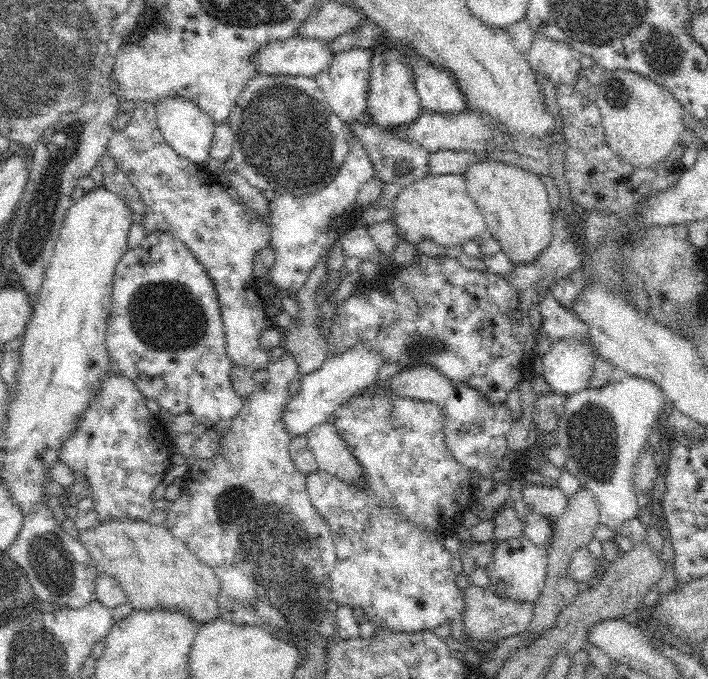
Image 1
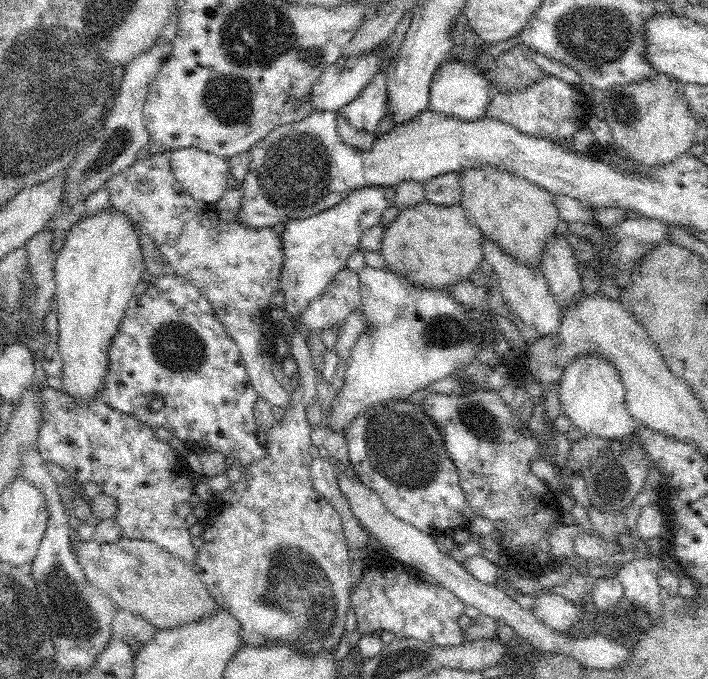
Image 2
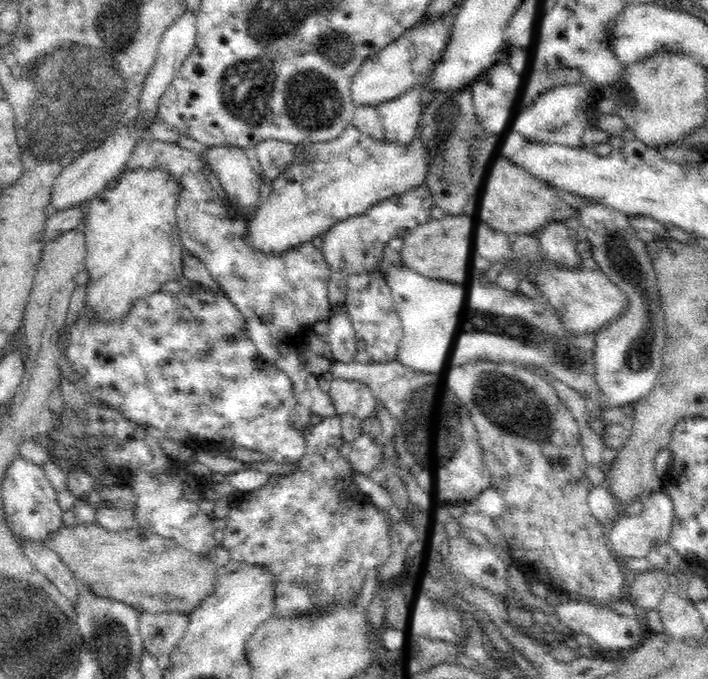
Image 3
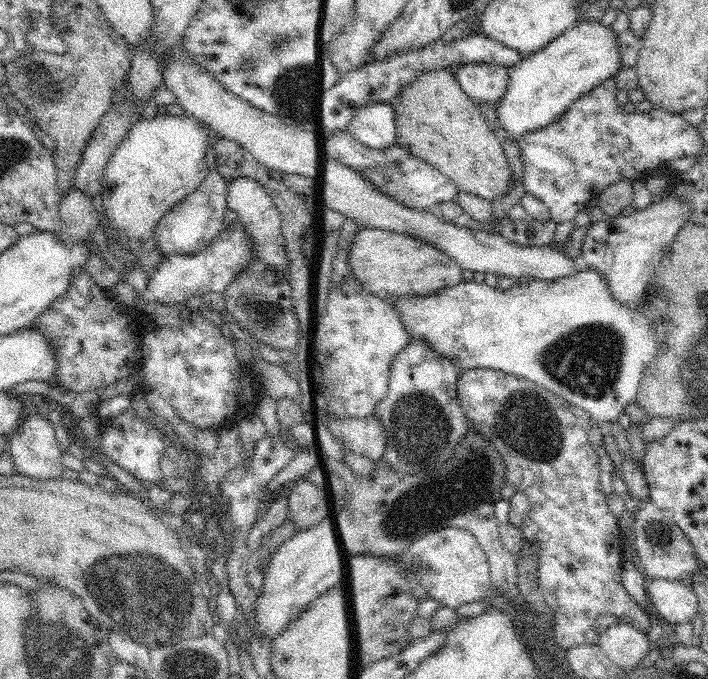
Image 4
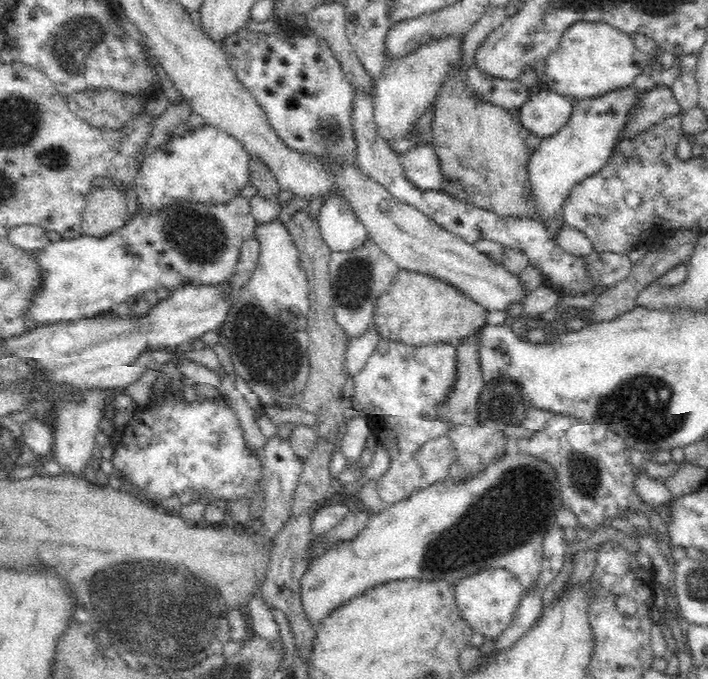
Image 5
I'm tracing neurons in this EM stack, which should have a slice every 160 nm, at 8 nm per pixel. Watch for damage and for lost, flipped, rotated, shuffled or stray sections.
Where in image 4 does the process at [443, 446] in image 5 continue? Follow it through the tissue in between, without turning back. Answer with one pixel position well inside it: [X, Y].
[364, 436]

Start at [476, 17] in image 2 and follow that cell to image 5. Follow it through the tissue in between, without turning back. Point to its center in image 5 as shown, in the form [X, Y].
[594, 59]

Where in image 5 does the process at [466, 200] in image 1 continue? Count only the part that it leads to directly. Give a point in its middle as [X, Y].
[421, 310]

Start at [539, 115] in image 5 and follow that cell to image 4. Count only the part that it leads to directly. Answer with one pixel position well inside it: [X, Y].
[486, 85]

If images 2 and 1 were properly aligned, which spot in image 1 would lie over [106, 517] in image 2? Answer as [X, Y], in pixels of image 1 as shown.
[88, 491]

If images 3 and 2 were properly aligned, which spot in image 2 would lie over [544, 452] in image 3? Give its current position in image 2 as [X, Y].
[526, 475]

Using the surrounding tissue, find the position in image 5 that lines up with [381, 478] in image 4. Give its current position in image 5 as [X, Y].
[425, 511]

